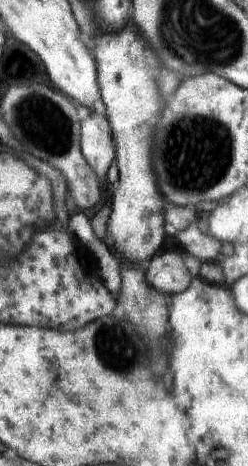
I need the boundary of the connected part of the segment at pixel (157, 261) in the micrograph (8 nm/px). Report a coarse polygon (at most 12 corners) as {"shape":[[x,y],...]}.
{"shape":[[174,251],[152,259],[148,281],[162,293],[182,293],[190,271]]}

